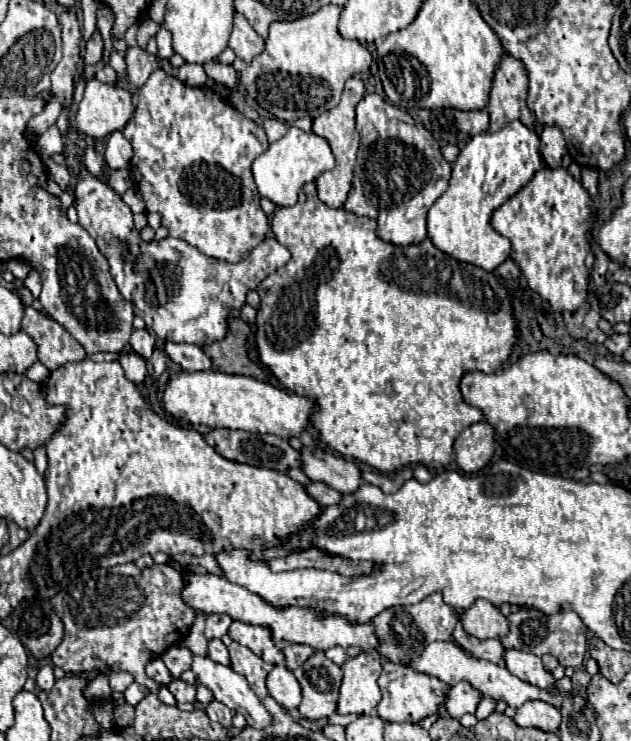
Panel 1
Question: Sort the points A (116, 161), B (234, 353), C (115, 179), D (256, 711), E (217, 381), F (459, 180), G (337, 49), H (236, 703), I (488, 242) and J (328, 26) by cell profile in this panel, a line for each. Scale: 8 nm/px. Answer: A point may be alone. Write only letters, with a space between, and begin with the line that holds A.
A
B
C
D H
E
F I
G J

